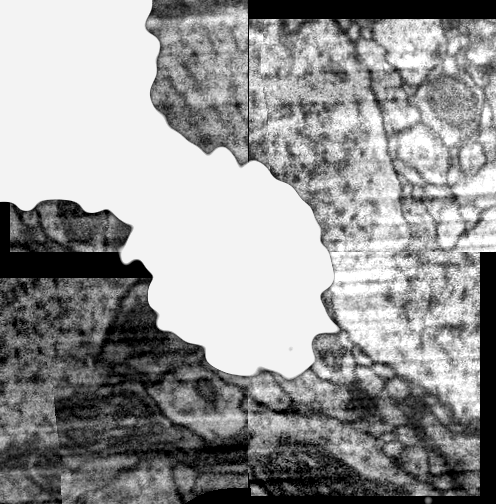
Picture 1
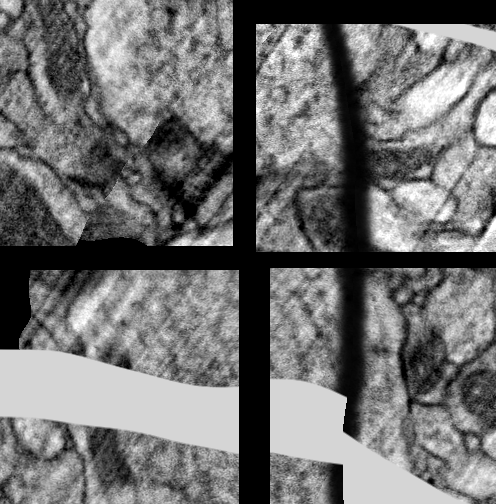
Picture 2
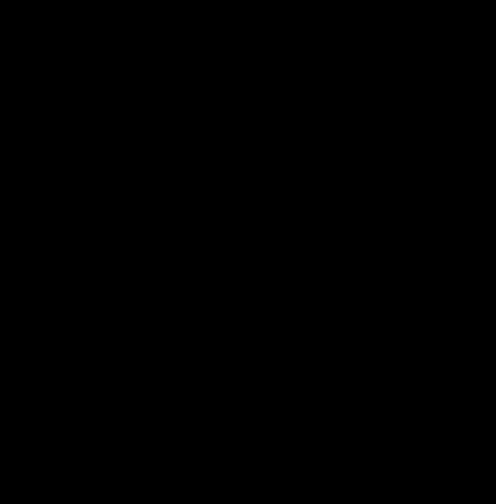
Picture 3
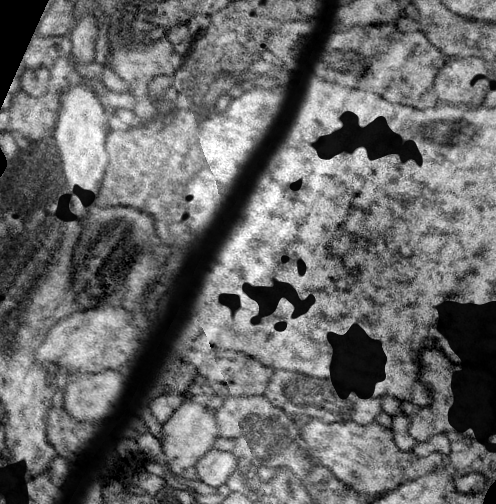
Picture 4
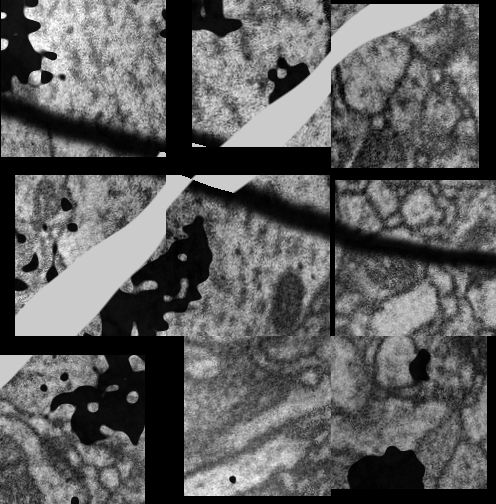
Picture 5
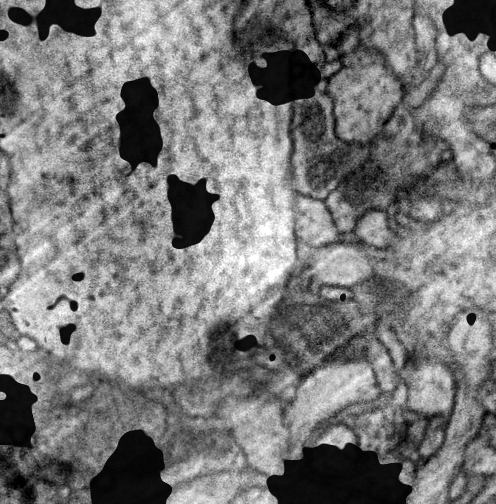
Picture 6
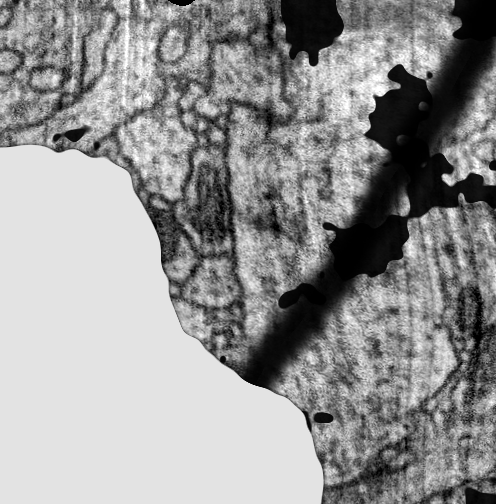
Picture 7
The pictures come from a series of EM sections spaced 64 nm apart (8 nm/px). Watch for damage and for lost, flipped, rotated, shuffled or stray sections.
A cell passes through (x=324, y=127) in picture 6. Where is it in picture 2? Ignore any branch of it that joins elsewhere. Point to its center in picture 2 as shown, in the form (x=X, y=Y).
(x=424, y=356)

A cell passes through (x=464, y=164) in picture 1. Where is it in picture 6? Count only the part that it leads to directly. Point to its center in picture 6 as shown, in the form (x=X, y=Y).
(x=372, y=228)

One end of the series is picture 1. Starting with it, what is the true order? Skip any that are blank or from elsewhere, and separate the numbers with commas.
1, 2, 4, 7, 5, 6

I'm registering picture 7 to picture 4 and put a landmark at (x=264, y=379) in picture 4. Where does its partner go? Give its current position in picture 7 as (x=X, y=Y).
(x=215, y=261)

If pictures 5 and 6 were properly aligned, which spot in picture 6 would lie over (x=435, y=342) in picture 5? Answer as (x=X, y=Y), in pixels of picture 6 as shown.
(x=377, y=442)

